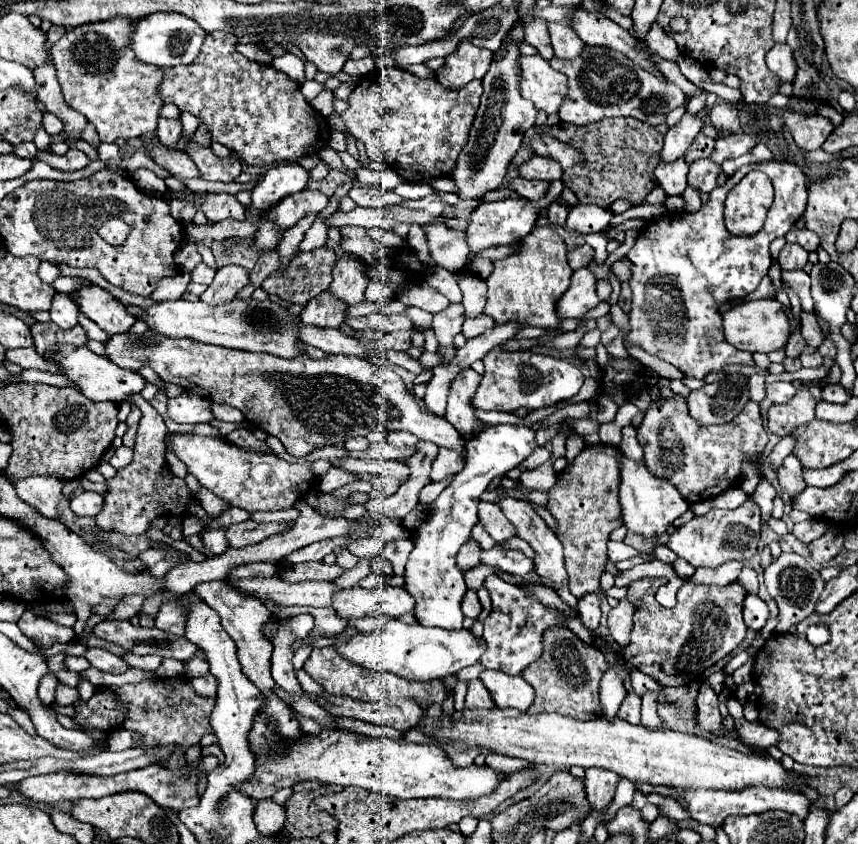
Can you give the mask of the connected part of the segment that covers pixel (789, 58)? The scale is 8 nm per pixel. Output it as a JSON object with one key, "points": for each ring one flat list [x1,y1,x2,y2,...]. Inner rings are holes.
{"points":[[775,43,771,51,767,53,767,65,769,69,779,75,783,81,793,81,797,73,797,63,793,57,793,51,787,43]]}

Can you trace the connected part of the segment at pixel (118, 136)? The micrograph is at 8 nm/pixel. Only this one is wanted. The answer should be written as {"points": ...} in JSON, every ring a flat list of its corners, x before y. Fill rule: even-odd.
{"points":[[127,17,87,23,85,27,67,29,67,33,51,47,65,101,95,125,101,143,127,141,143,135,149,127,155,127,149,119,157,119,159,109,163,107,159,95,163,71,161,67,141,63,135,57,131,49,133,23,135,21]]}

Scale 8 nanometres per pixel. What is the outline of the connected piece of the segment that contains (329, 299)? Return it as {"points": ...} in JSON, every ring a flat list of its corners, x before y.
{"points":[[323,291,307,303,307,307,301,311,299,317,303,323,309,323,309,325,337,329,345,321,347,309,349,305,341,303,341,299,337,299,329,291]]}

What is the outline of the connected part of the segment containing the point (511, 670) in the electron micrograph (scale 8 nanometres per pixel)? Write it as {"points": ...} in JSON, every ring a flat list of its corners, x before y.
{"points":[[491,575,485,579,485,587,493,601,493,613,485,619,485,631,483,641,487,645,485,655,481,657,481,665,485,669,503,671,507,675,521,675,521,671,537,661,543,653,543,633,553,627,567,627,567,617,549,607,543,605,533,593,529,593,525,587,509,585,501,581,497,575]]}

